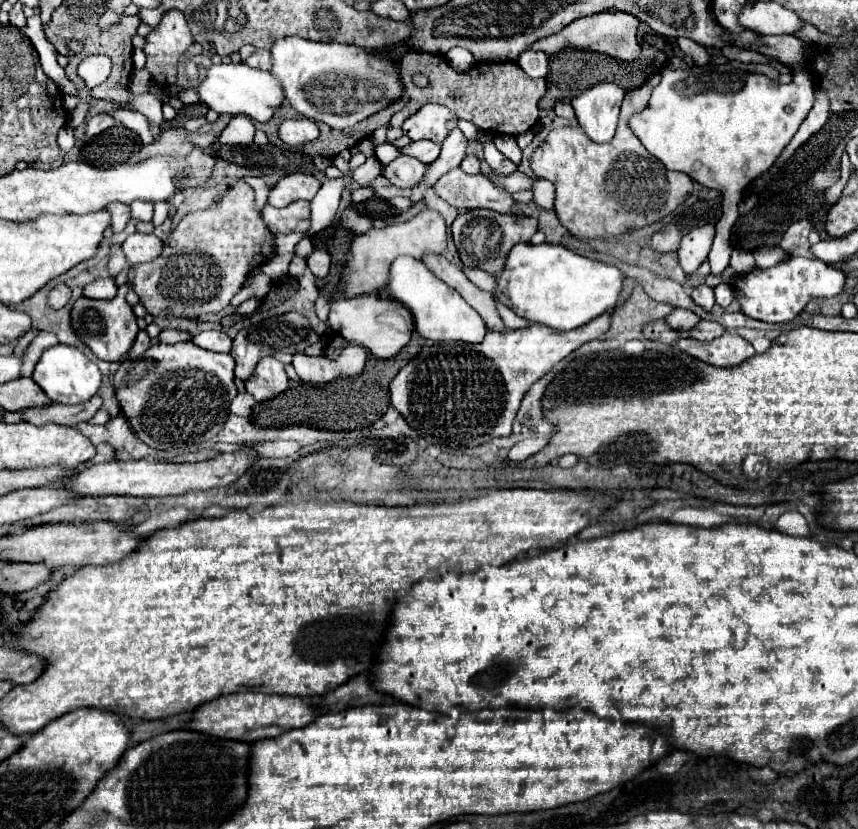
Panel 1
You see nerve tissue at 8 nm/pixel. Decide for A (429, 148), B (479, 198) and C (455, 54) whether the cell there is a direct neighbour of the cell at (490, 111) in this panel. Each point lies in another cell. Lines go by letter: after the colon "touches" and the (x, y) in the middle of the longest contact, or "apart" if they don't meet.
A: apart
B: apart
C: touches (454, 67)

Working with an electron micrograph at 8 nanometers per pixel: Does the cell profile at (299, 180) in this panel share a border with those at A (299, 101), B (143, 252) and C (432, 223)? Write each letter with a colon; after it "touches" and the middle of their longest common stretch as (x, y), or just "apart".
A: apart
B: apart
C: apart

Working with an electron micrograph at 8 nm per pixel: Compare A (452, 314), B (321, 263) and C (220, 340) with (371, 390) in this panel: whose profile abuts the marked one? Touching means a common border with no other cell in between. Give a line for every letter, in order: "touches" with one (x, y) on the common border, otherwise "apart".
A: touches (419, 334)
B: apart
C: apart

